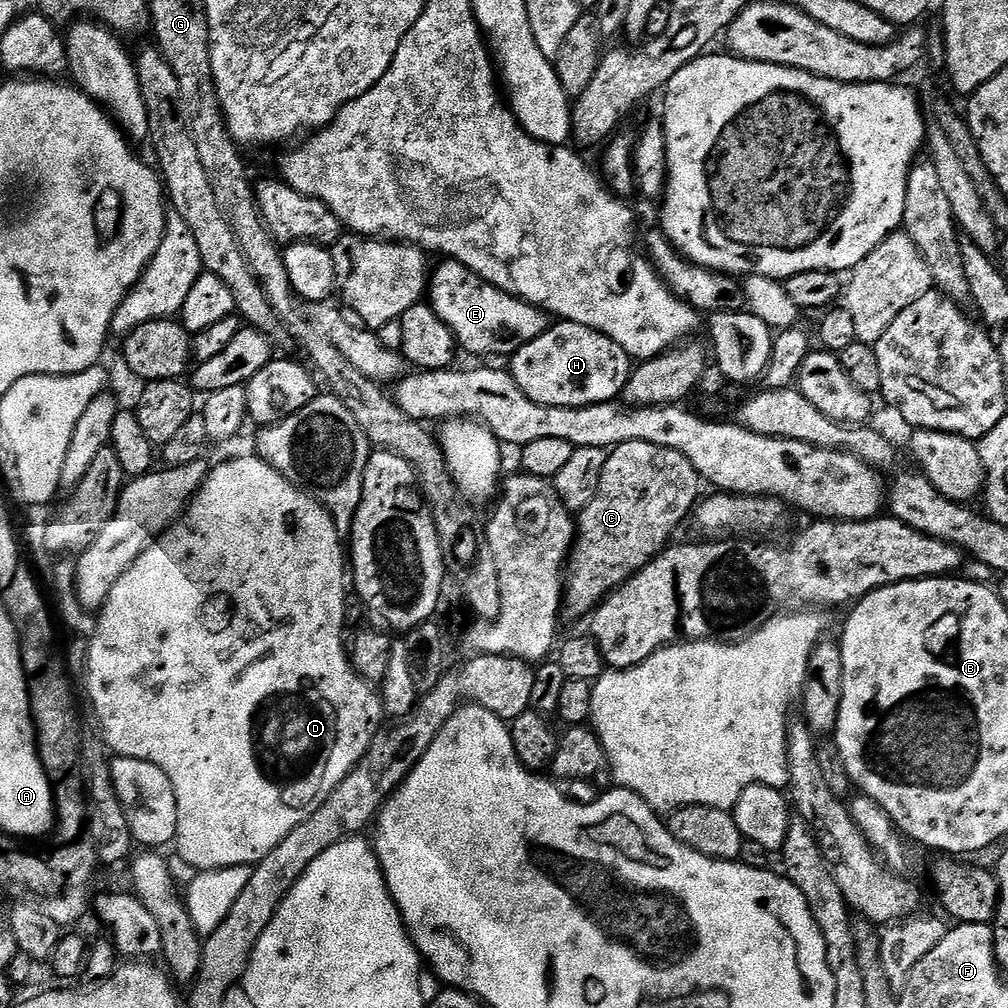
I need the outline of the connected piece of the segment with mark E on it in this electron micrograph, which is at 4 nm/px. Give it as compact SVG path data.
M455 258L445 259L445 264L435 265L430 276L430 306L436 317L444 320L456 335L459 347L476 356L511 357L524 344L529 344L550 327L549 313L532 304L502 292L483 280Z

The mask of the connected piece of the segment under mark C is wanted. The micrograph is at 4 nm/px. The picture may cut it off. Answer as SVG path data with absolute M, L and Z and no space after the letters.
M626 442L625 444L617 444L615 448L608 453L608 461L602 470L602 482L598 486L598 494L589 504L584 507L583 512L578 516L578 535L574 541L574 547L570 553L570 571L566 576L566 608L573 612L576 616L587 617L611 593L620 587L628 577L640 571L649 560L653 560L655 556L659 556L665 548L669 547L672 531L683 522L689 519L690 513L697 507L698 497L701 495L700 487L702 481L700 475L696 472L696 467L686 459L680 452L676 452L673 448L663 448L657 444L650 442Z

